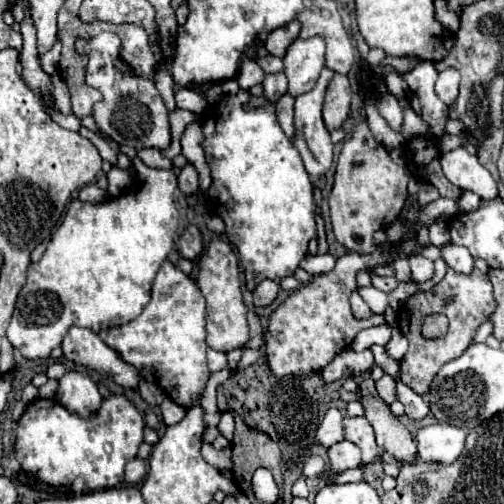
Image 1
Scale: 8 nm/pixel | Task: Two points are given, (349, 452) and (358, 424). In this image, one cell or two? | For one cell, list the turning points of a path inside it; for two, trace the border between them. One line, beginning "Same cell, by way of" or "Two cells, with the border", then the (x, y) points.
Two cells, with the border (344, 440), (351, 441), (360, 448), (362, 465)

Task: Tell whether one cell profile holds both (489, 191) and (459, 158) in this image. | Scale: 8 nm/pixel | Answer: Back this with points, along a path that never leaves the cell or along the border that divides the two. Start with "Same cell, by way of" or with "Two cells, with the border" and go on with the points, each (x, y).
Same cell, by way of (474, 172)

